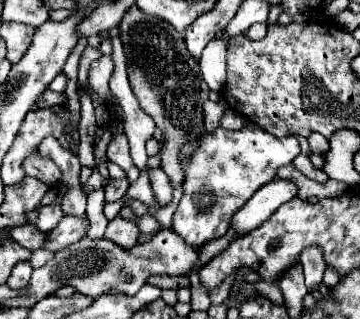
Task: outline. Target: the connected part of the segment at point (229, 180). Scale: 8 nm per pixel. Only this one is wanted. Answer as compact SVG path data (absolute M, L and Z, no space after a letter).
M254 124L237 131L216 128L216 132L201 140L190 161L184 161L179 154L184 170L184 196L174 212L172 230L180 234L188 246L202 246L212 238L220 238L226 234L234 212L238 212L258 188L274 180L276 168L290 164L298 152L300 146L294 136L276 138Z

